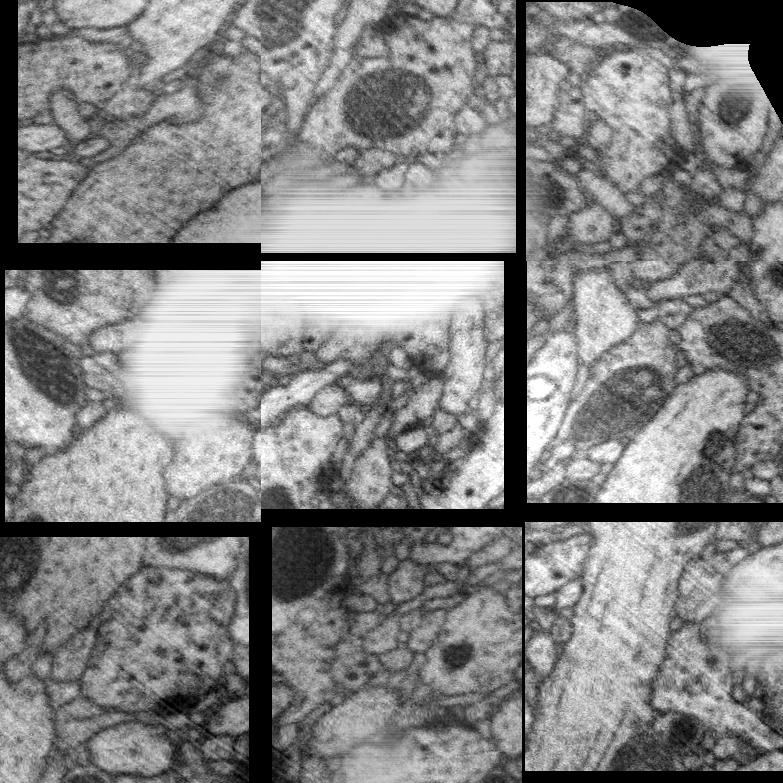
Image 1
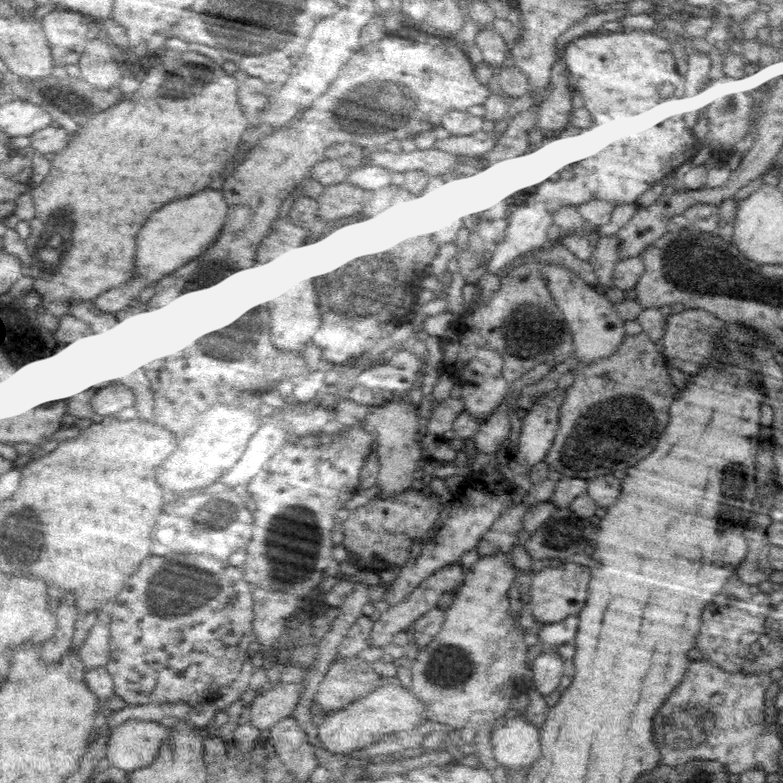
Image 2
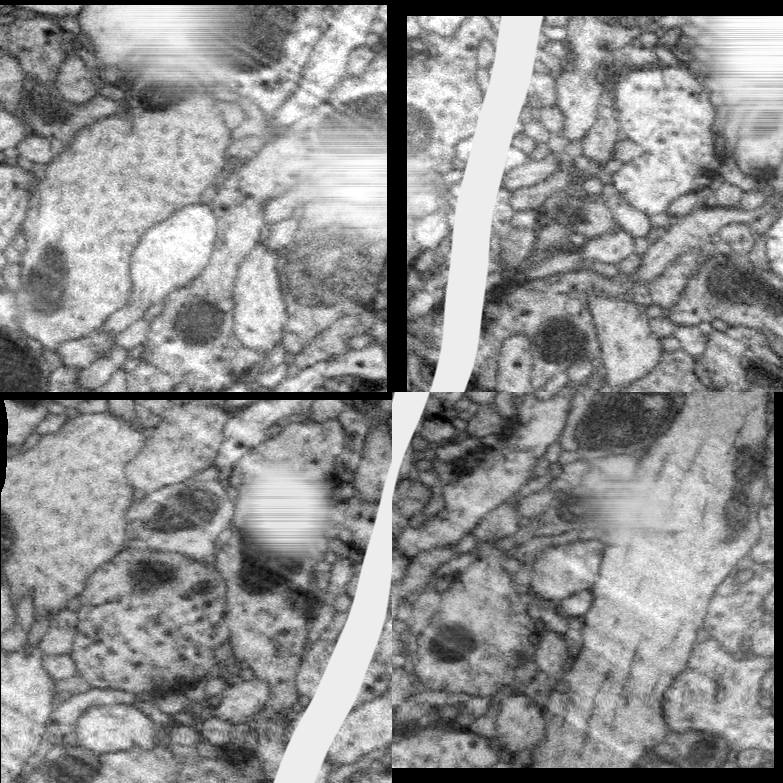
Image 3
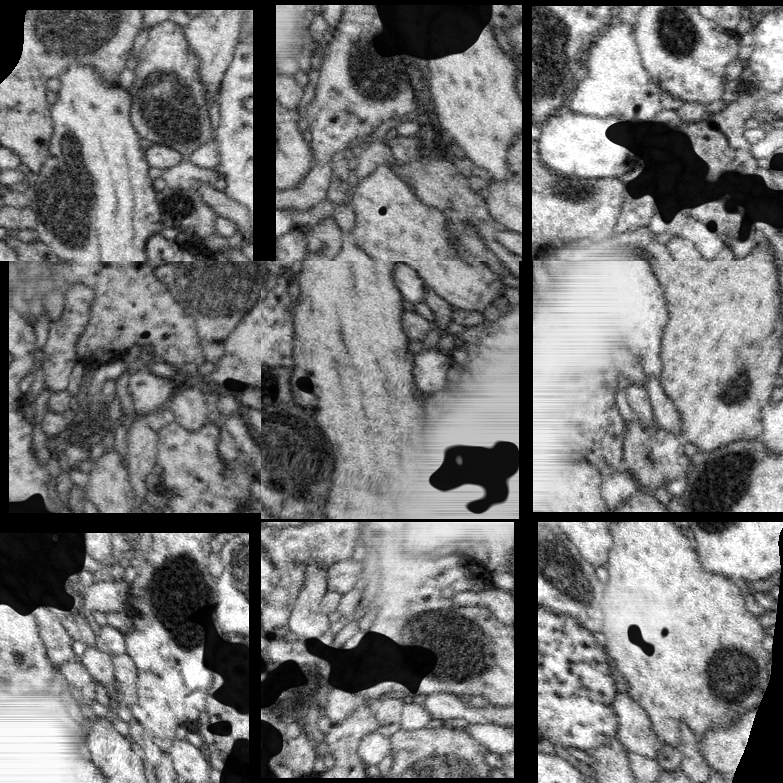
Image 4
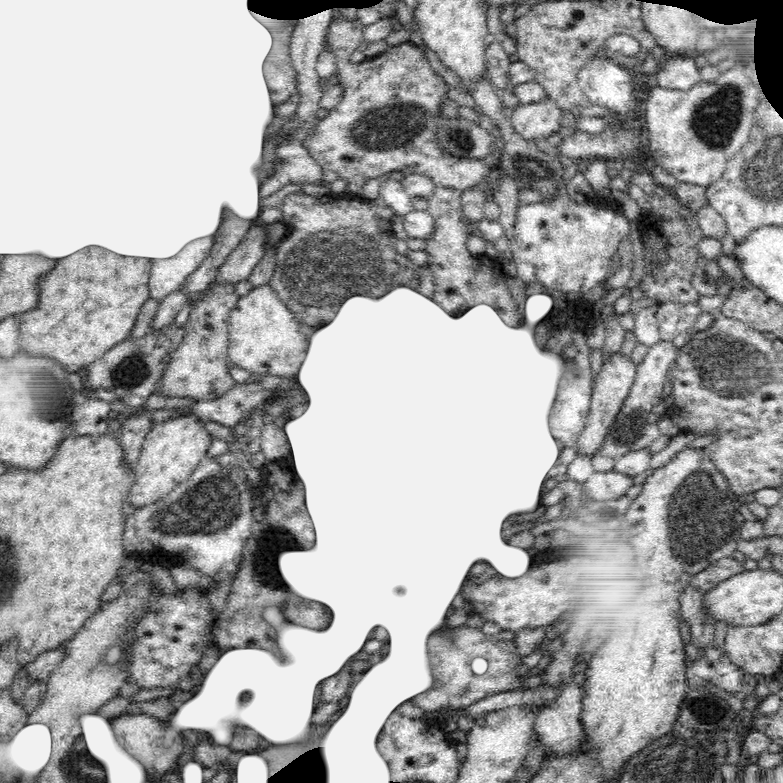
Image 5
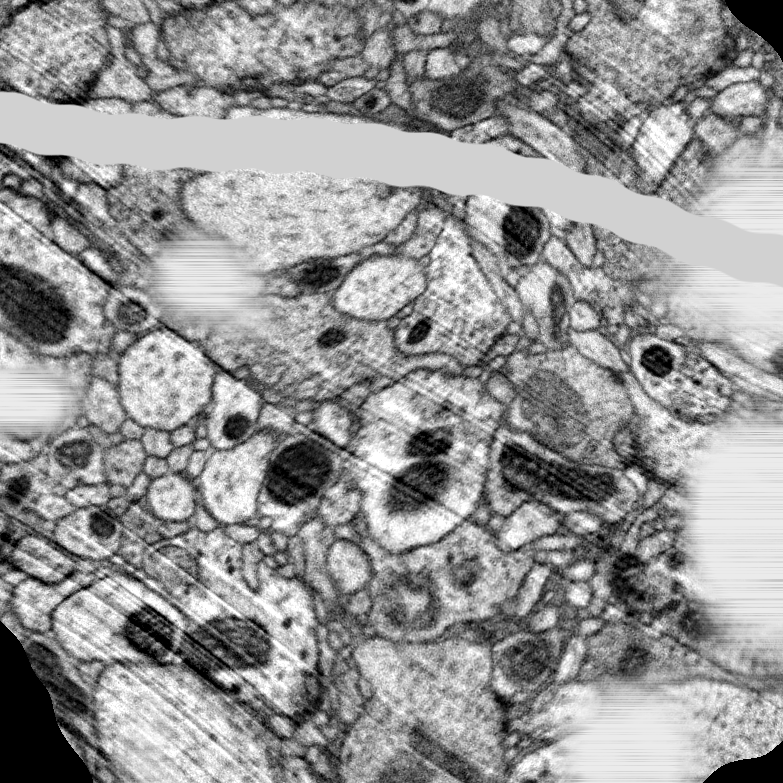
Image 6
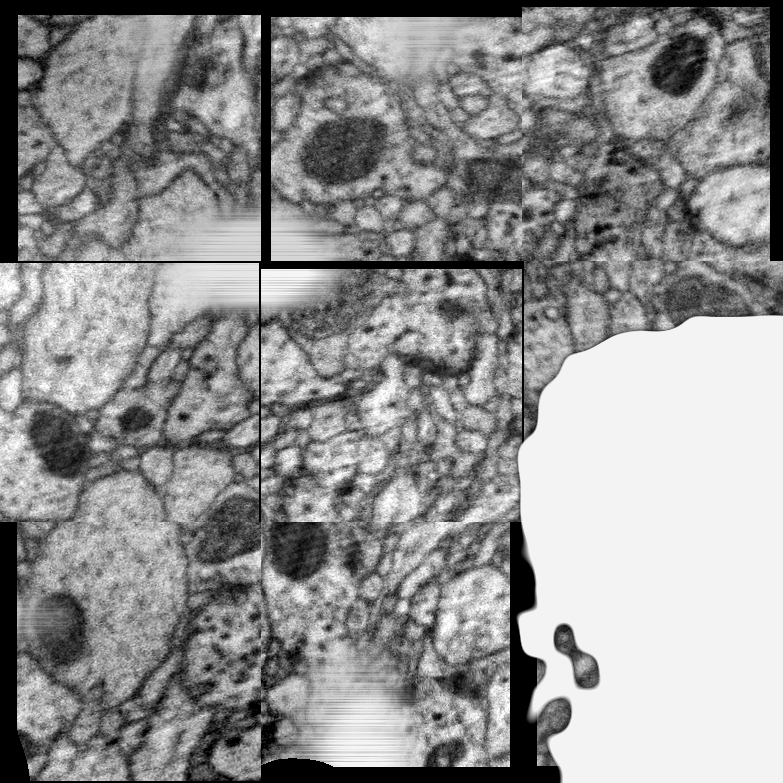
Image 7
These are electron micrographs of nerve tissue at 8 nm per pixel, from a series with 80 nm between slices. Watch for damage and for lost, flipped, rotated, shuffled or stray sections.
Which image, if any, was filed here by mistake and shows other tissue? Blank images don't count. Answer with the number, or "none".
6

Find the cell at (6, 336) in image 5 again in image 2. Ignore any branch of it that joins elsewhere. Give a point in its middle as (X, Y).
(0, 270)

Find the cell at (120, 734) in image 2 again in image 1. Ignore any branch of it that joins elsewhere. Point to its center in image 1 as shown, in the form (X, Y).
(130, 748)

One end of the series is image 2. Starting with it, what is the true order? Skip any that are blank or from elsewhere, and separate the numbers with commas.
2, 3, 1, 4, 7, 5

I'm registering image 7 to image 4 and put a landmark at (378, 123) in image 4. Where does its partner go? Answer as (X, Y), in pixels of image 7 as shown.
(197, 124)

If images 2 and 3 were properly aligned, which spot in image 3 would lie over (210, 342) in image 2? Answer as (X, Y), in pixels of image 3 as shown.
(181, 324)

